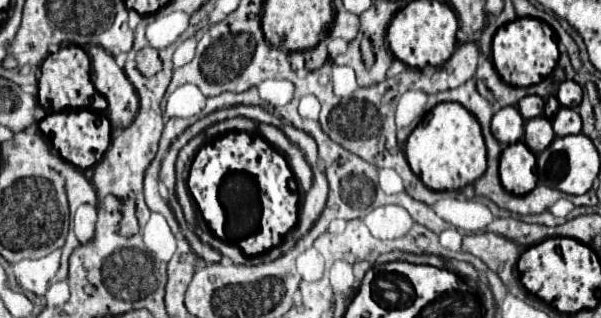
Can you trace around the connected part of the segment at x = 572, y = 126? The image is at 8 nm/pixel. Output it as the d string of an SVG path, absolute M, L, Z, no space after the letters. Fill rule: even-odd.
M561 108L553 120L553 130L557 136L569 136L581 132L581 118L571 108Z

